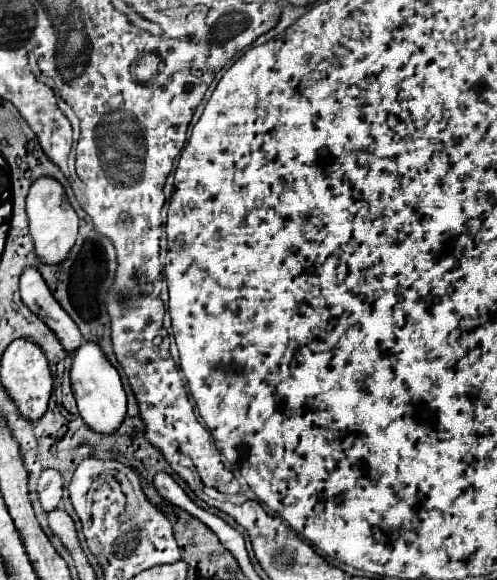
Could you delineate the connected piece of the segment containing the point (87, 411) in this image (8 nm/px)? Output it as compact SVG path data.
M84 341L72 357L72 391L76 397L76 405L84 423L96 433L110 435L116 433L126 417L126 393L122 389L122 381L118 371L108 363L100 345Z

